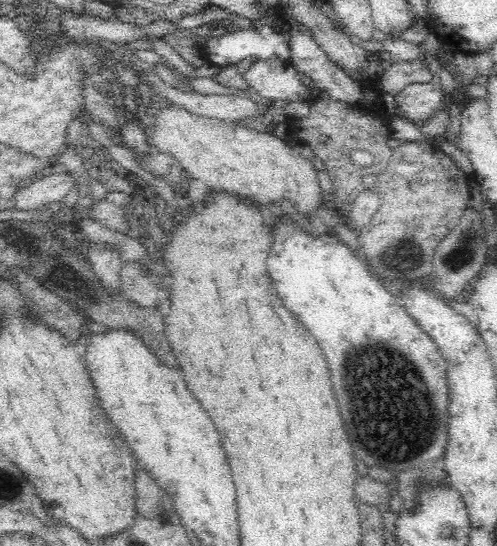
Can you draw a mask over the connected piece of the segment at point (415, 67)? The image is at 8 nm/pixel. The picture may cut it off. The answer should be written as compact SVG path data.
M420 59L410 62L396 60L388 70L384 71L379 84L384 92L396 96L411 83L428 83L431 79L427 65L422 64Z

